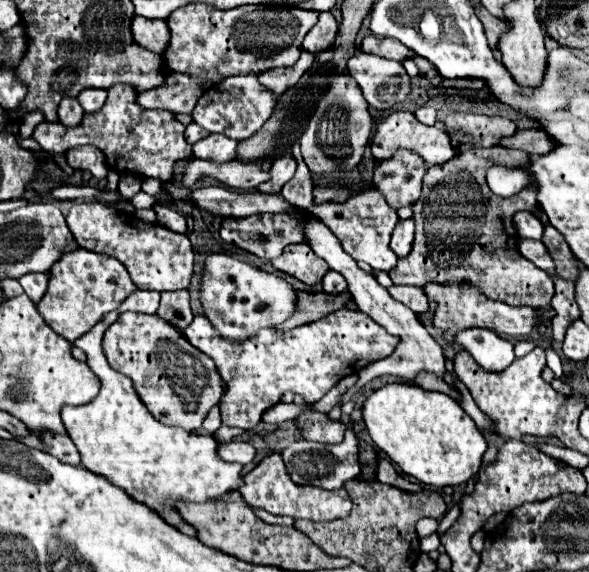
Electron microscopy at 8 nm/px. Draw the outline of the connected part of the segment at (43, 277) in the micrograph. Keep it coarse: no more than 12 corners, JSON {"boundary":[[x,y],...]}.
{"boundary":[[48,274],[22,276],[24,292],[36,306],[48,290]]}

